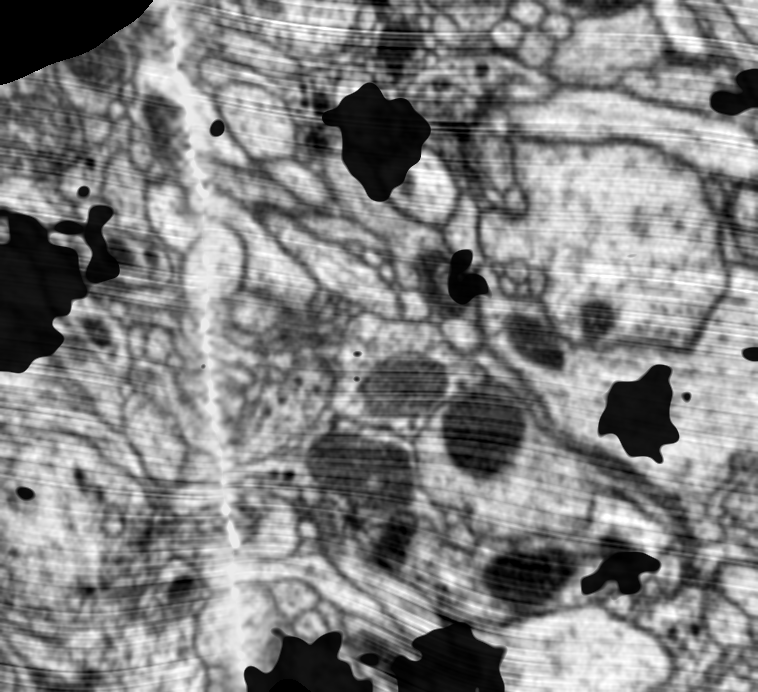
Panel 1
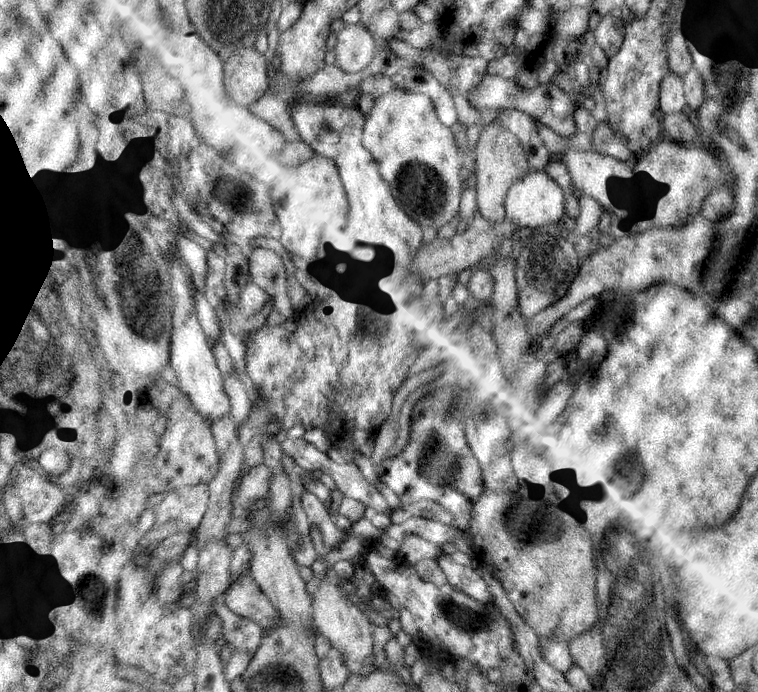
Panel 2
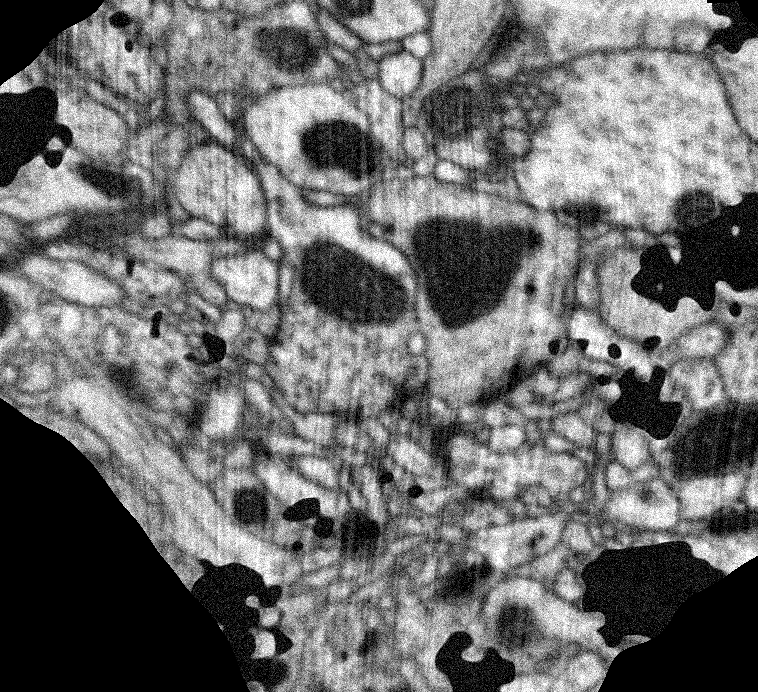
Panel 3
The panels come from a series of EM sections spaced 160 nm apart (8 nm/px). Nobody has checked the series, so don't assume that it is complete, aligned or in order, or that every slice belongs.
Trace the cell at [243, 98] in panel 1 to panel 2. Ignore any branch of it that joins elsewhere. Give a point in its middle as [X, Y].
[421, 160]

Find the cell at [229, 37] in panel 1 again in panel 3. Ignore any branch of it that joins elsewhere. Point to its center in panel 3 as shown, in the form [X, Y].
[133, 2]

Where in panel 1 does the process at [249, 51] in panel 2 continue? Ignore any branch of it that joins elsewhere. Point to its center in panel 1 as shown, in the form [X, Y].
[126, 187]

